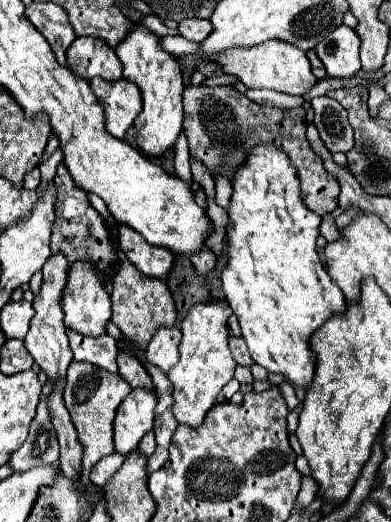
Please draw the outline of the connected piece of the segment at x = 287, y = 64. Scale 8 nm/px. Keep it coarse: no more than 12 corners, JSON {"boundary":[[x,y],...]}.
{"boundary":[[290,43],[238,47],[224,73],[248,89],[304,95],[316,85],[304,51]]}

